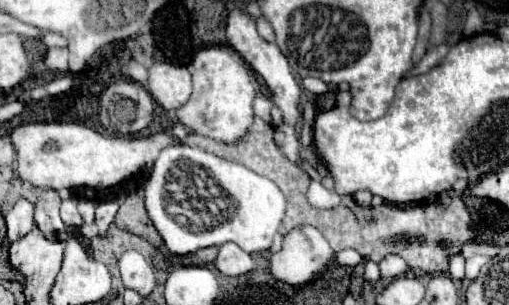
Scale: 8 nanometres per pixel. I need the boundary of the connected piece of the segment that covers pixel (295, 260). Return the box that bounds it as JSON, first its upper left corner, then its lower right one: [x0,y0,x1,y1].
[270,226,334,286]

